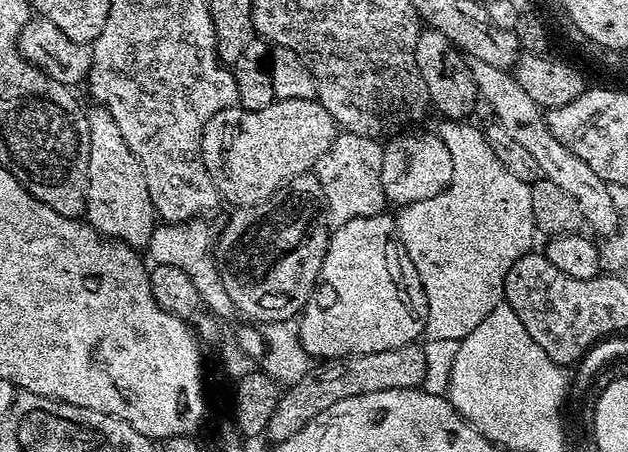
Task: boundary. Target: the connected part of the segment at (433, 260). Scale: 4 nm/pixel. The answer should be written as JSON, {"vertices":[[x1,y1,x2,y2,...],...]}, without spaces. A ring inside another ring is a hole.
{"vertices":[[447,119,442,123,444,125,438,126,437,132,445,147,449,147,449,155,453,159,453,179,437,195,402,206,397,213,397,228,423,288,427,307,426,338,457,343,504,300,503,284,509,275,509,267,532,252,534,245,531,244,537,238,537,230,533,219,531,185,517,179,513,171,505,171,501,159,497,159,493,147,487,142,484,130,463,125,467,123,459,119]]}

